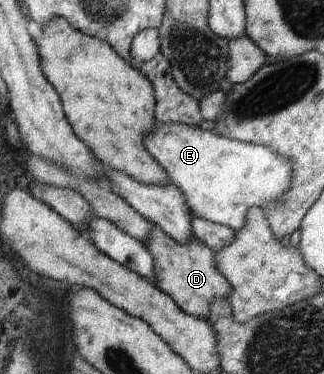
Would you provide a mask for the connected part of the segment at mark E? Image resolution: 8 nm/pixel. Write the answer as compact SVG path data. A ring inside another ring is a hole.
M157 122L142 142L181 191L193 215L234 230L243 227L249 208L282 200L291 183L290 162L274 149L227 139L199 126Z

